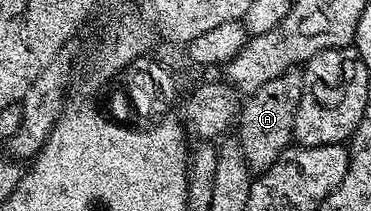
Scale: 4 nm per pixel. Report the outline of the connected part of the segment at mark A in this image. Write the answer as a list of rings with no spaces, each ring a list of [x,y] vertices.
[[[295,68],[276,76],[276,80],[268,80],[268,84],[256,88],[256,92],[249,94],[241,103],[236,119],[236,141],[242,147],[246,165],[251,171],[266,170],[282,155],[283,150],[291,145],[294,137],[294,117],[300,104],[301,91],[302,70]]]

